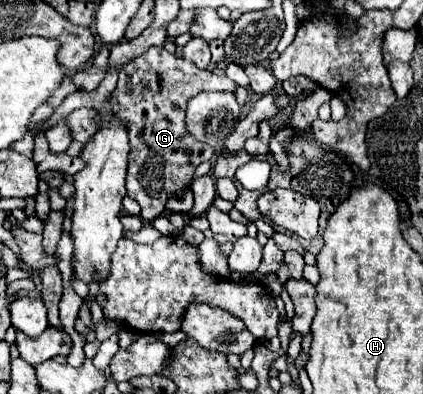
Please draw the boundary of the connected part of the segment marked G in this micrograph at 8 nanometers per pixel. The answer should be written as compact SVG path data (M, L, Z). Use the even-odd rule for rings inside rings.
M151 47L143 55L129 61L119 71L119 83L115 87L115 97L119 107L119 117L129 125L129 167L127 167L127 195L135 199L141 207L141 219L153 221L163 215L165 201L173 193L183 193L193 183L193 171L199 163L211 161L213 147L195 141L183 125L183 113L187 101L201 91L231 91L235 93L235 83L227 77L219 77L207 69L195 67L191 61L169 53L165 47ZM135 75L143 75L149 91L145 95L135 95Z

